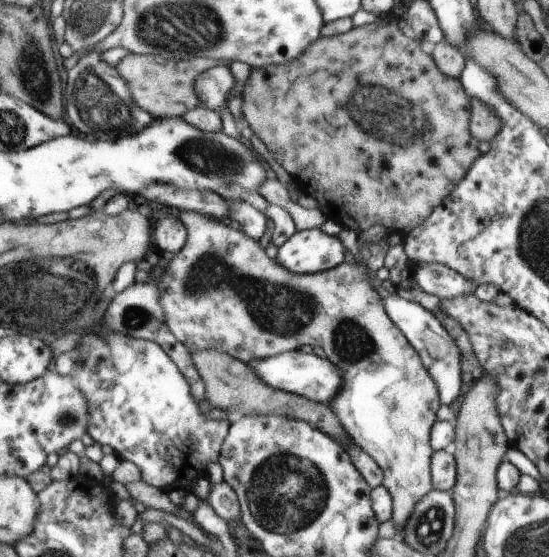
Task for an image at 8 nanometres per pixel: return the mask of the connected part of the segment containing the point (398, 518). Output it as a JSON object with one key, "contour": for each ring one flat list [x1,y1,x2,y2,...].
{"contour":[[177,211,188,230,188,242,181,253,168,258,164,279,160,284,166,323,177,340,189,352,216,350,232,356,248,365,264,356,276,356,280,352,292,352,300,348,321,348,326,360,334,364,342,374,343,385,335,399,328,404,349,440,366,452,383,470,383,486,395,502,392,524,397,539,402,528,411,519,415,505,430,491,430,426,438,410,438,386,422,366,402,332,384,312,382,300,376,293,376,281,370,283,367,268,350,259,339,267,300,275,288,272,275,260,266,256,259,242,246,233,234,230,200,212]]}

